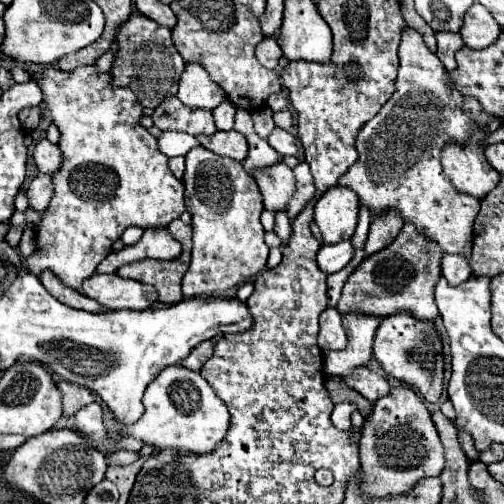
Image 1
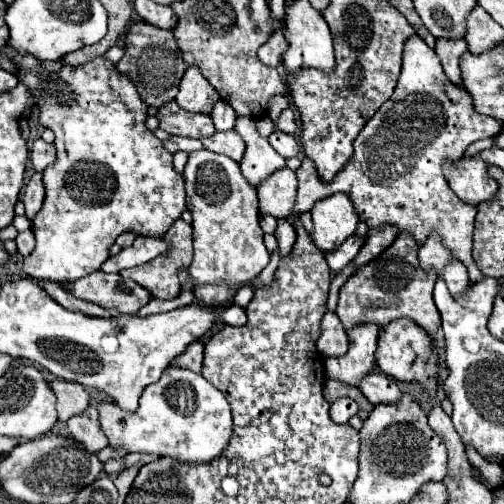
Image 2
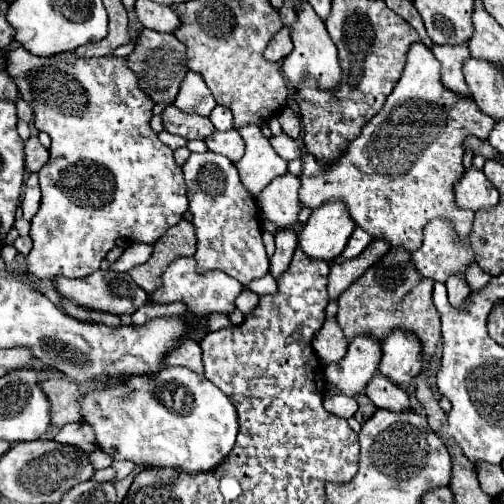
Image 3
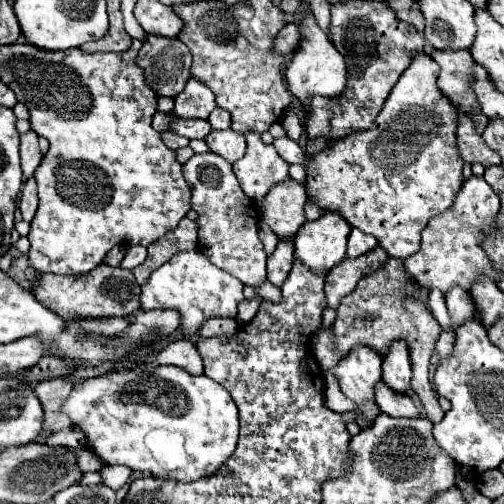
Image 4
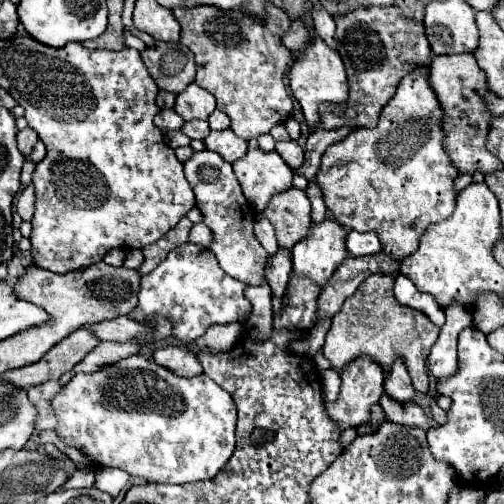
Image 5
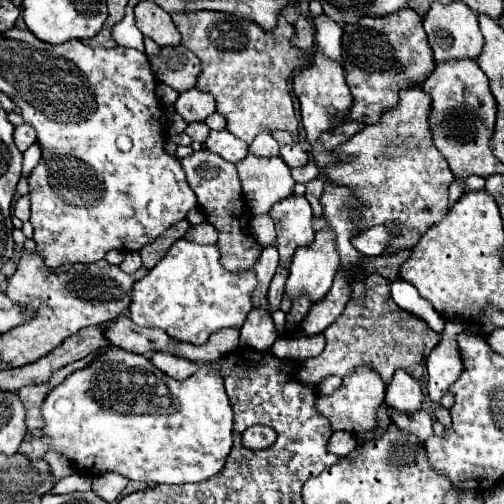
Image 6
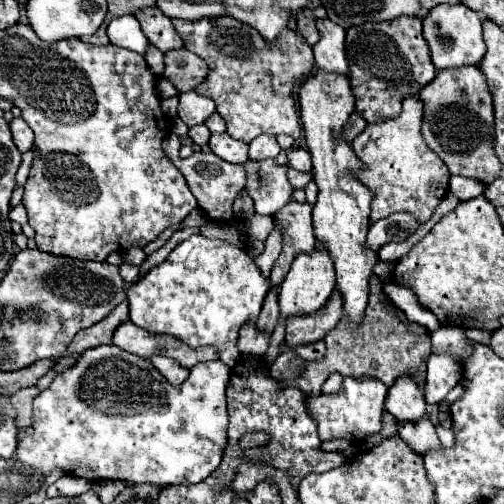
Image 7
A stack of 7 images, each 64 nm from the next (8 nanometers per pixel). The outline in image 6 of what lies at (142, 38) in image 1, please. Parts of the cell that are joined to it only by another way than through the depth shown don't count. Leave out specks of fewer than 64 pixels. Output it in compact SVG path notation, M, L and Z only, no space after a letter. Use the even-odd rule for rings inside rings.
M168 46L152 58L152 70L156 78L176 92L186 92L196 86L202 72L202 62L184 46Z

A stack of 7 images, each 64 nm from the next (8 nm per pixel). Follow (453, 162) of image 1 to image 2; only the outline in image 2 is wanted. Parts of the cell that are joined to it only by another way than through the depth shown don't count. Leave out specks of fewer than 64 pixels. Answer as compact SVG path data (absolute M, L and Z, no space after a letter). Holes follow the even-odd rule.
M478 156L470 160L462 158L460 168L452 168L452 172L448 172L448 182L452 184L454 194L472 206L486 200L492 202L498 192L498 184L488 176L486 164Z

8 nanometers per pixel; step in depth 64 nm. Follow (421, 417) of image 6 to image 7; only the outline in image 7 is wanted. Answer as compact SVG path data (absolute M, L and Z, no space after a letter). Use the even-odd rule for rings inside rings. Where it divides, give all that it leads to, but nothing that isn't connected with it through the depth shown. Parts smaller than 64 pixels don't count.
M428 416L424 420L420 420L420 424L398 424L398 434L420 456L424 456L430 450L442 448L438 434L436 434L436 428L428 420Z

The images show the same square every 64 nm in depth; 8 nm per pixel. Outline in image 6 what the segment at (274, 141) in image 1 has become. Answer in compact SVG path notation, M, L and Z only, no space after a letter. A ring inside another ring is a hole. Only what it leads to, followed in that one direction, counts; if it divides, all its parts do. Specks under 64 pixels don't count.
M300 144L282 146L280 148L280 156L290 168L302 168L302 166L308 164L308 152Z

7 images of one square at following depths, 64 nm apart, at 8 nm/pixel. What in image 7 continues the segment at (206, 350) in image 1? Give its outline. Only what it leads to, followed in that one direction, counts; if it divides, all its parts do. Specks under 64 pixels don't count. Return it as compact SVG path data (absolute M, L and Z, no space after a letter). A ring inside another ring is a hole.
M152 356L150 362L154 364L154 368L156 368L172 386L182 386L184 380L188 378L188 370L182 368L178 362L166 358L166 356Z

